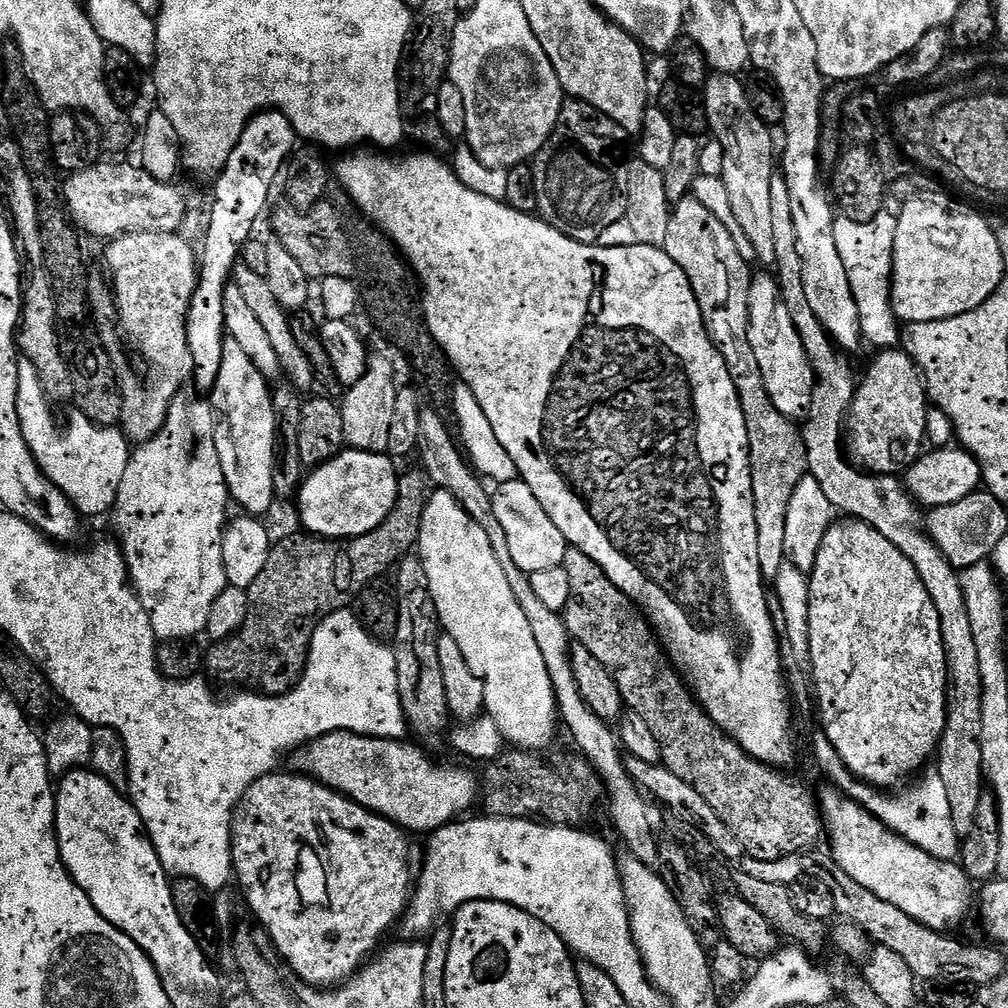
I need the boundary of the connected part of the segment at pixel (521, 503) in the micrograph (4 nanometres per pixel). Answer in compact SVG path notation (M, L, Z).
M517 478L501 484L498 494L492 497L492 513L506 534L512 561L523 572L554 570L563 565L570 547L568 539L558 526L554 526L554 522L550 522L550 514L546 514L538 498L534 498L534 490L530 490L525 480Z

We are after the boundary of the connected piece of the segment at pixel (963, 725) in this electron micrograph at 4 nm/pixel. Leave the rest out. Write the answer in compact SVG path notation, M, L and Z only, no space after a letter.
M824 386L817 387L812 411L808 413L802 428L808 475L816 479L818 486L822 486L826 498L830 498L837 513L874 526L878 534L894 542L894 546L898 546L898 550L902 550L902 554L910 558L938 610L948 663L949 690L947 722L940 746L937 748L936 773L946 785L955 821L962 822L962 819L972 818L975 814L976 806L984 793L984 775L980 750L982 675L973 631L970 628L970 617L967 614L967 604L963 600L960 577L957 569L952 567L942 550L938 550L938 546L922 527L922 509L912 499L907 487L901 481L899 484L896 476L865 474L855 463L850 462L842 443L846 416L842 408L840 412L839 406L832 404L835 400L834 393L827 392Z

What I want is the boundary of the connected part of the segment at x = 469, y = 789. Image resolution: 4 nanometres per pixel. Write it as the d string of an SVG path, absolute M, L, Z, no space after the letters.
M331 732L317 740L309 740L303 748L296 749L297 773L303 774L313 780L320 781L326 787L340 792L348 799L377 812L392 823L404 829L405 833L412 832L438 832L460 815L463 815L476 800L478 800L478 776L468 768L459 768L456 764L439 764L431 760L422 749L421 745L407 744L407 739L380 740L377 736L359 736L357 732Z

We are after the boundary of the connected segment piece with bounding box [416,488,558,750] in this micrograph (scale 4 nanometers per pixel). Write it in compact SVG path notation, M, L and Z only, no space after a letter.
M441 488L436 492L425 503L416 550L425 566L437 621L459 644L472 674L484 684L487 715L492 715L509 745L544 750L540 748L550 747L556 736L558 705L529 619L514 598L504 565L498 562L483 526L452 493Z

